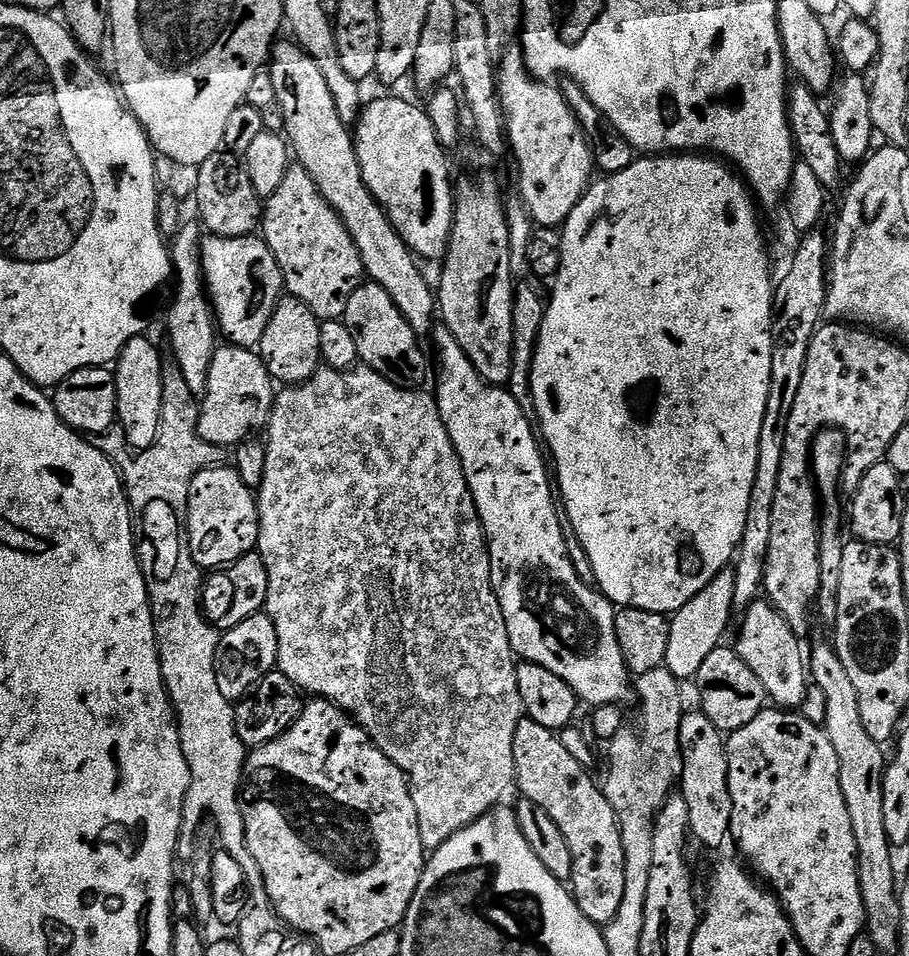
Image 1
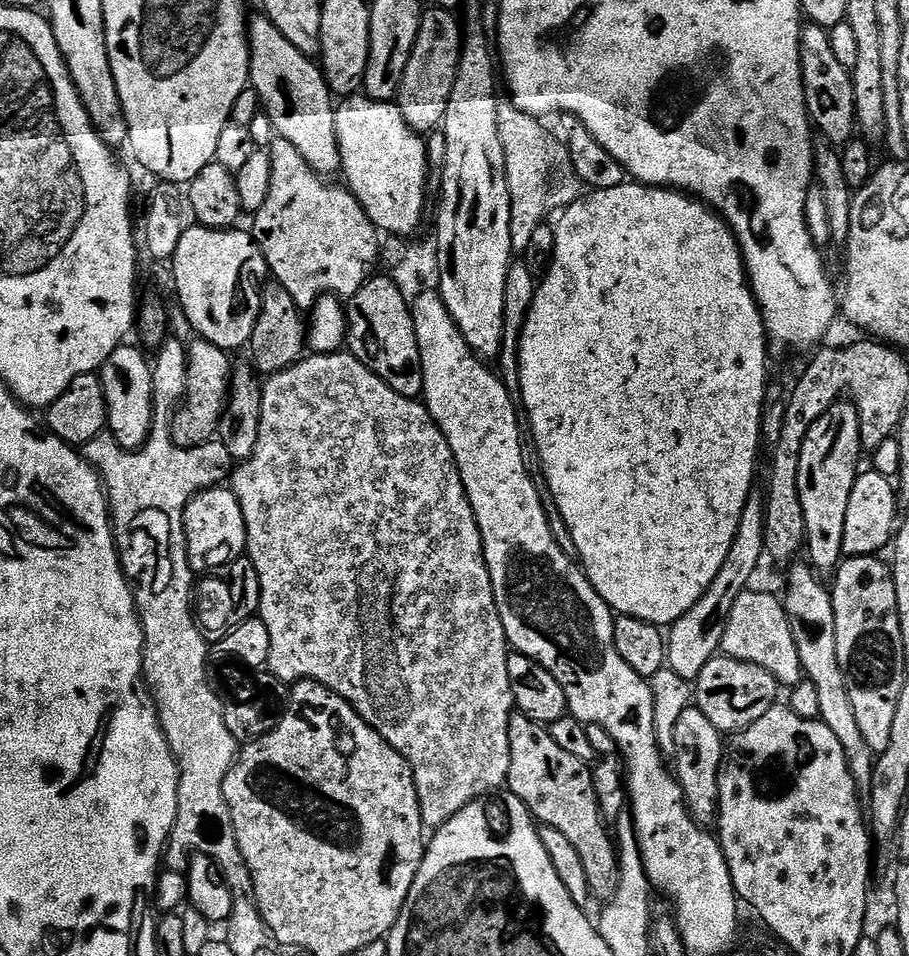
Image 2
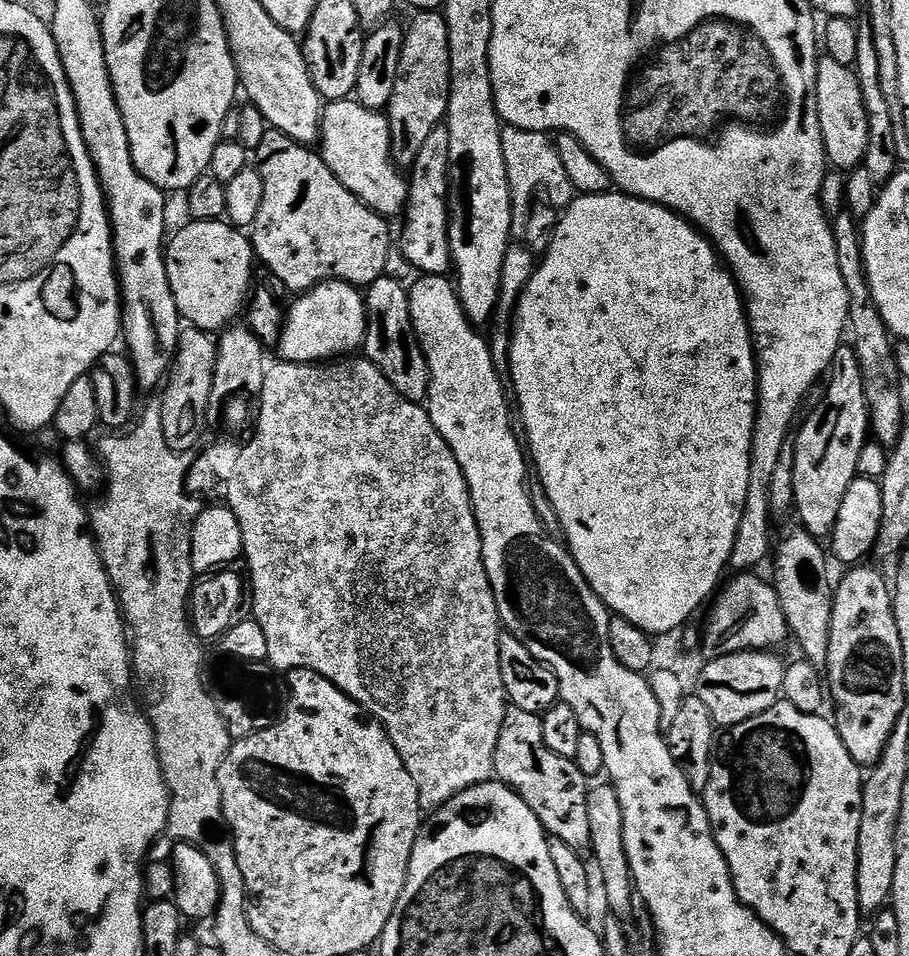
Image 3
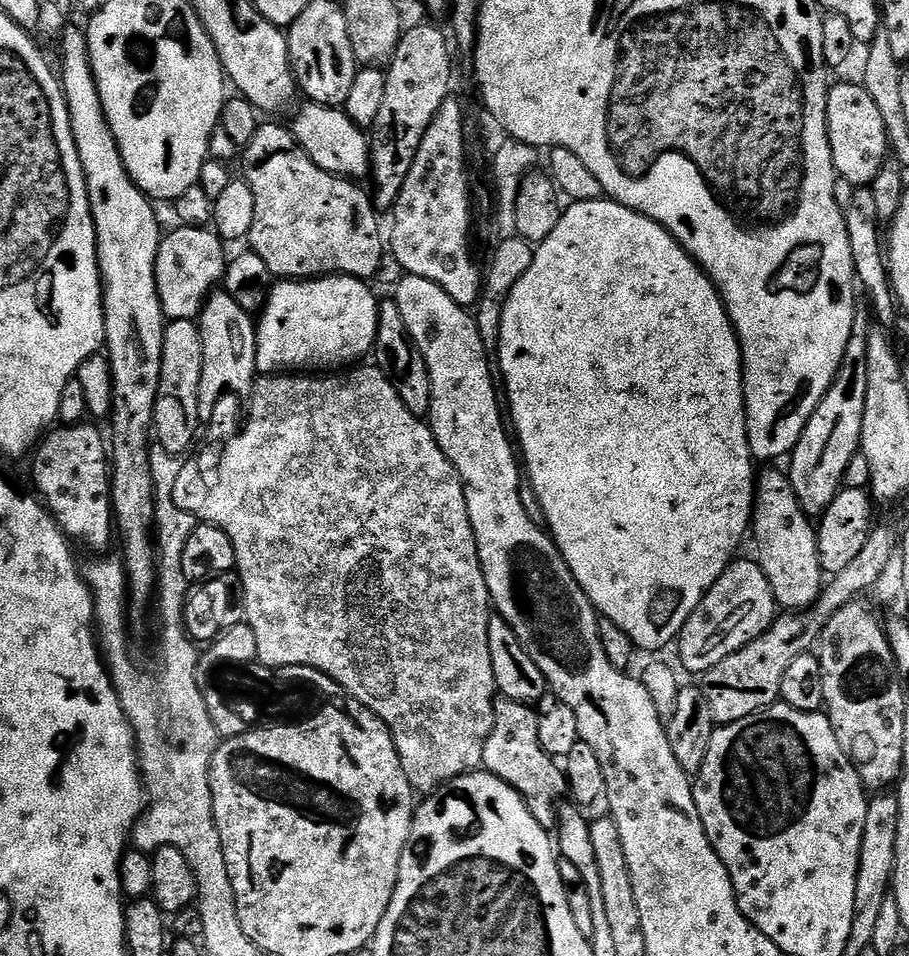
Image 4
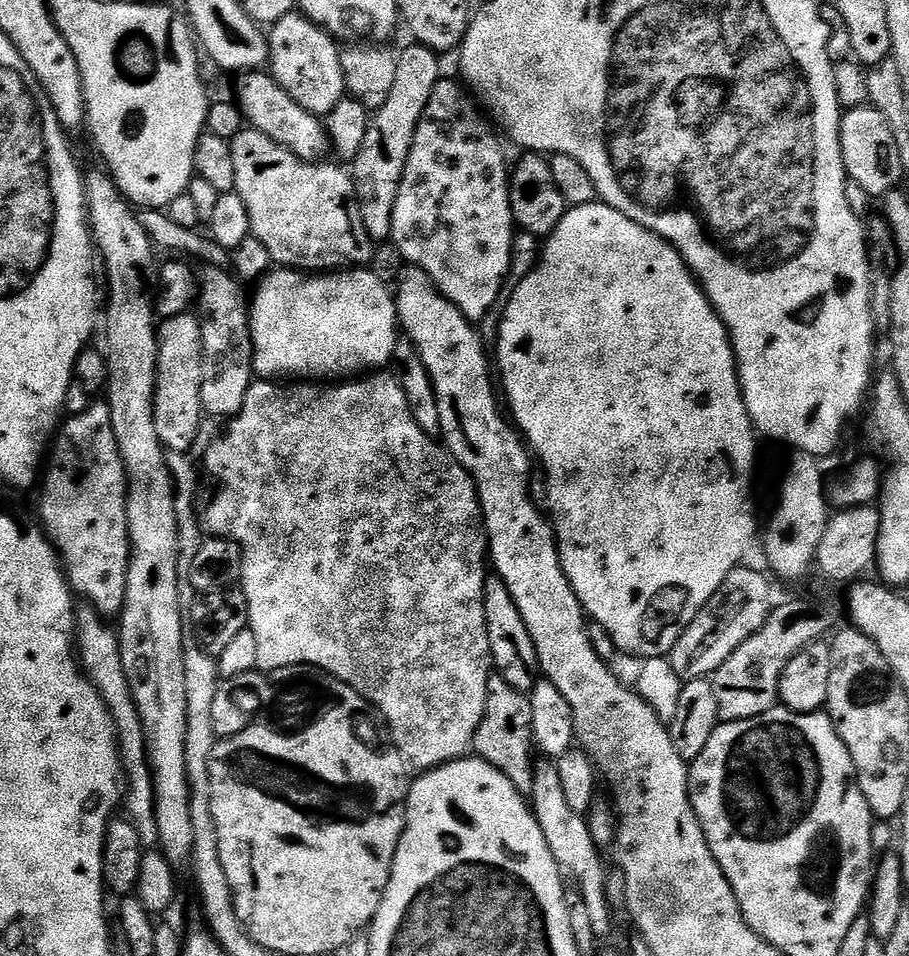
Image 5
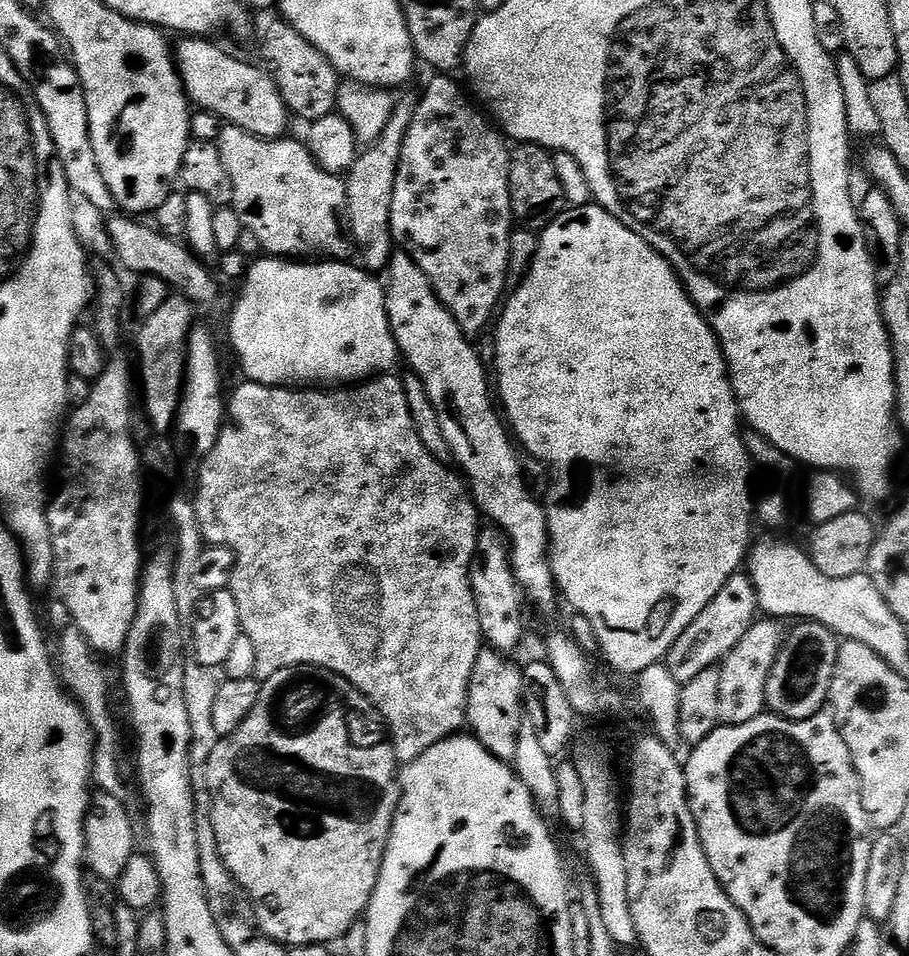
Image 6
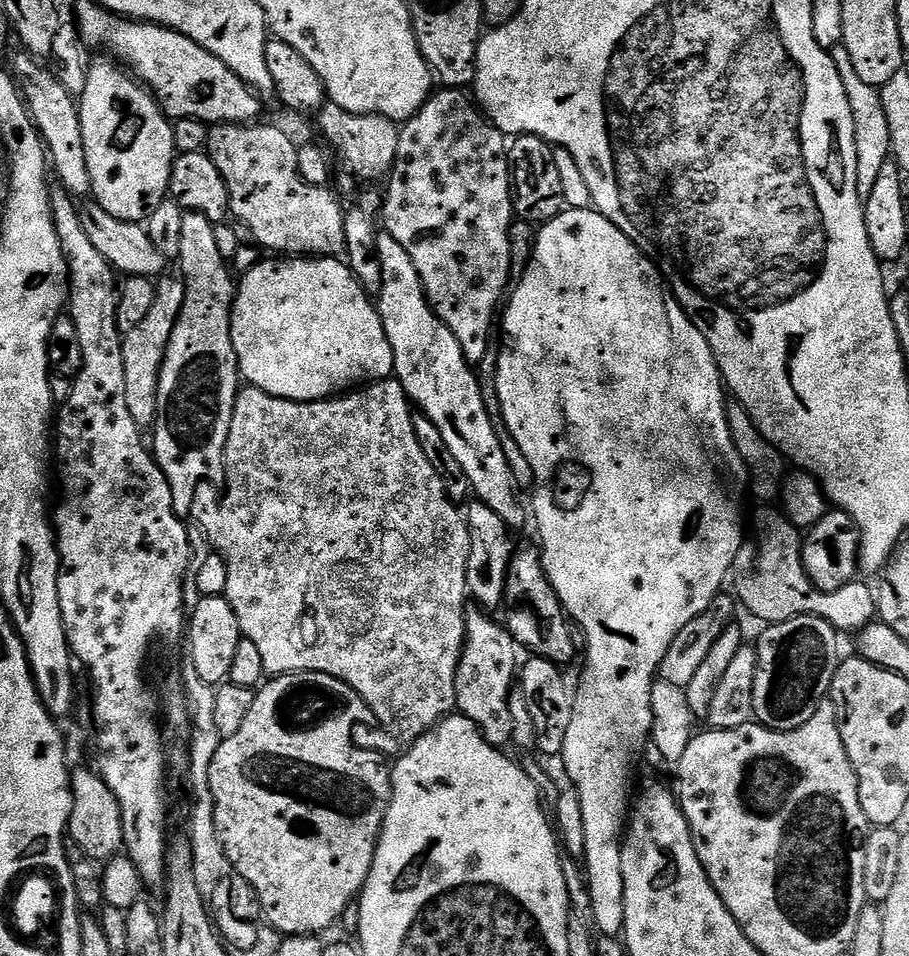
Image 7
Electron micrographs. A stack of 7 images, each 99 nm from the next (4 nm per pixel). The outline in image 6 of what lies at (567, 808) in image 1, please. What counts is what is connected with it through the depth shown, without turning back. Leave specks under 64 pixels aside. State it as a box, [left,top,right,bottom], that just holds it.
[466,647,526,762]

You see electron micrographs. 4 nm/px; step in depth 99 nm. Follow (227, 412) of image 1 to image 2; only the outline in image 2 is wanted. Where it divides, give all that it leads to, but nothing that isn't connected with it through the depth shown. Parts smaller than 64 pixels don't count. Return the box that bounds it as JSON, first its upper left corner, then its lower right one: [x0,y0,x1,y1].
[172,338,234,448]

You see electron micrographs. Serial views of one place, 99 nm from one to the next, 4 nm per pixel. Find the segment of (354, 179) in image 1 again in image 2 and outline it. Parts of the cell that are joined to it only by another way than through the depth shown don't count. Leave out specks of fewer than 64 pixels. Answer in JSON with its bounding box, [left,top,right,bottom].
[248,14,341,178]

